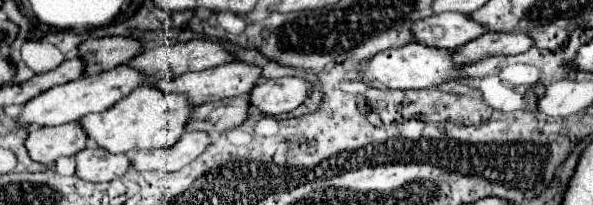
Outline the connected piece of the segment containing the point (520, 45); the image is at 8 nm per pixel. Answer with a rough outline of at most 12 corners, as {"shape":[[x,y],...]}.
{"shape":[[485,32],[453,50],[453,60],[473,64],[489,56],[527,52],[533,40]]}

